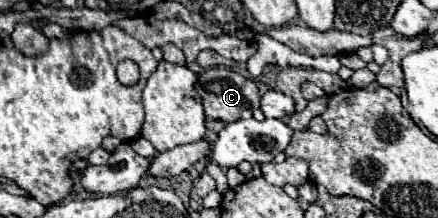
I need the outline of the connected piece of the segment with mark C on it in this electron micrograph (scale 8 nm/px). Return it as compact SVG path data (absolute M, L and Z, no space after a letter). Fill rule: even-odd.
M211 67L205 73L199 75L195 83L195 91L203 103L207 121L225 121L233 123L239 119L249 119L255 109L259 109L259 91L257 85L251 79L245 79L243 75L225 69L225 67Z

